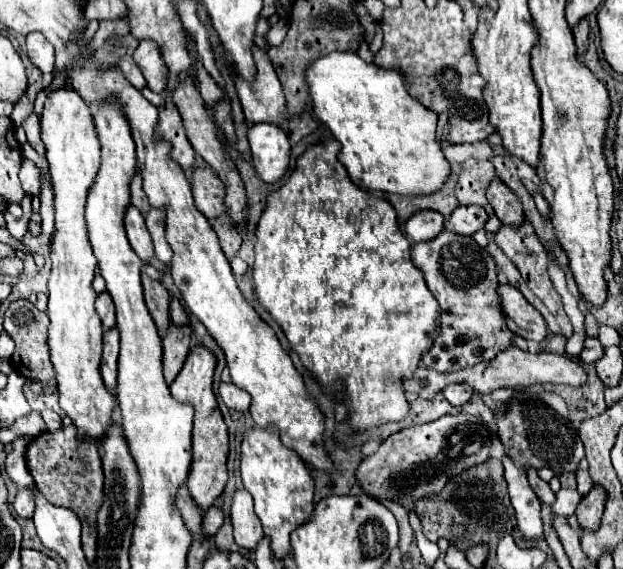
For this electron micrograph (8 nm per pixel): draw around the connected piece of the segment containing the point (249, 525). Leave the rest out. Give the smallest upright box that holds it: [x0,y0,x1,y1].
[231,489,263,551]

